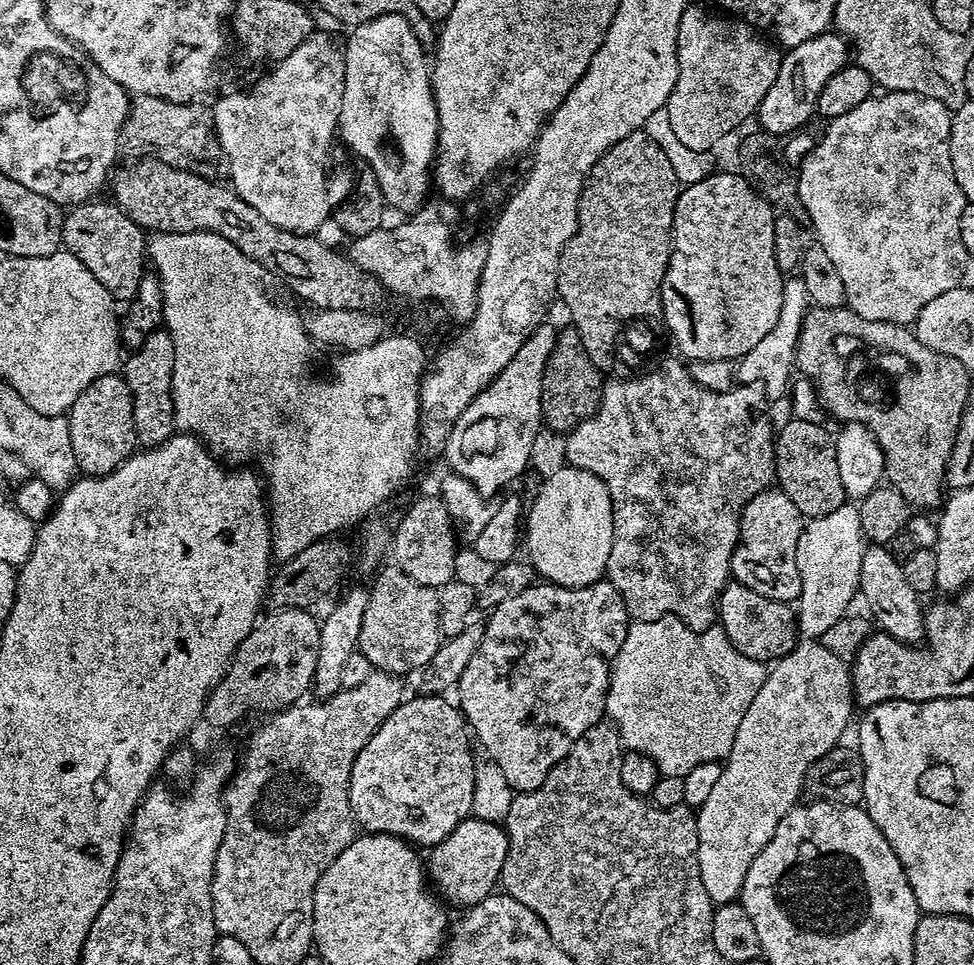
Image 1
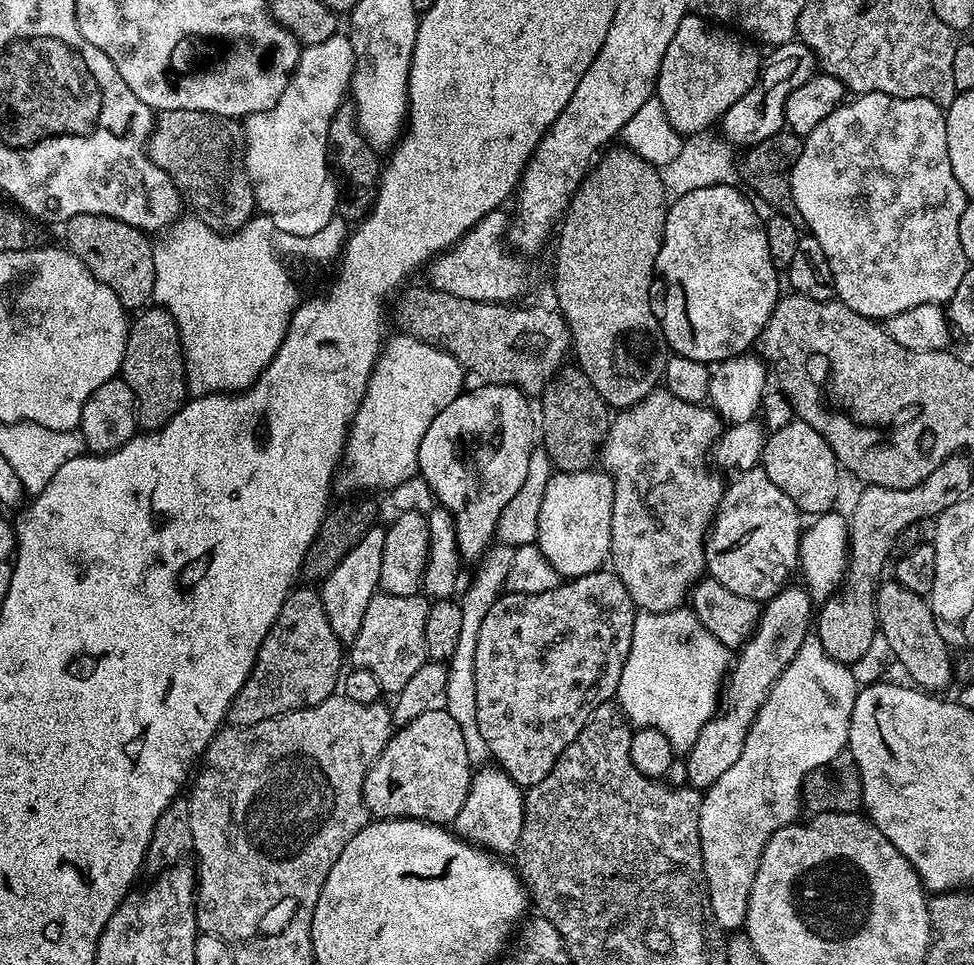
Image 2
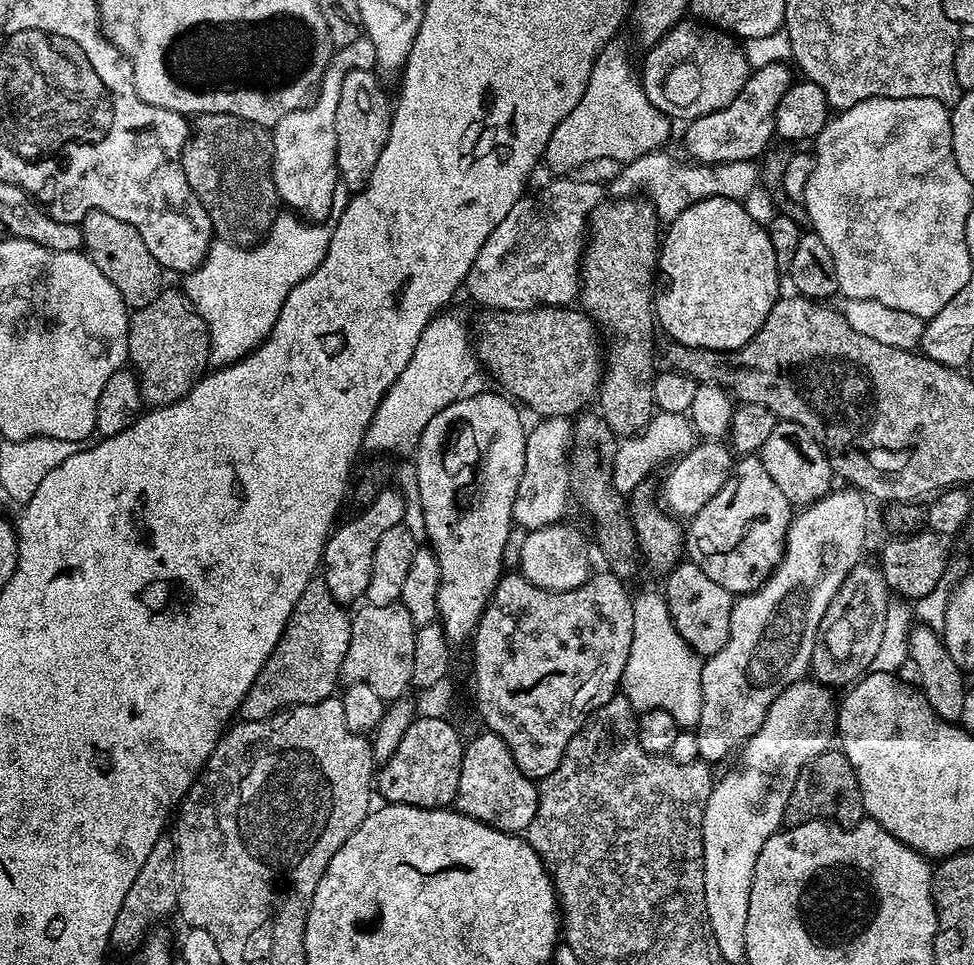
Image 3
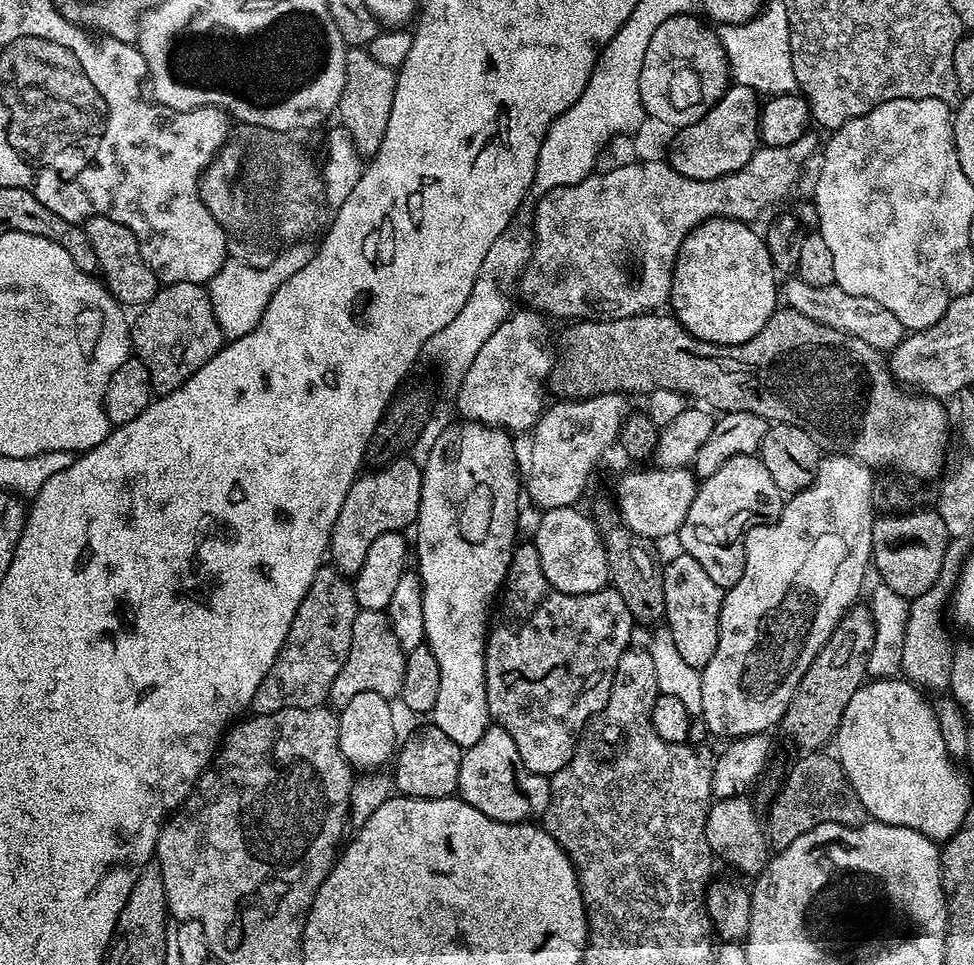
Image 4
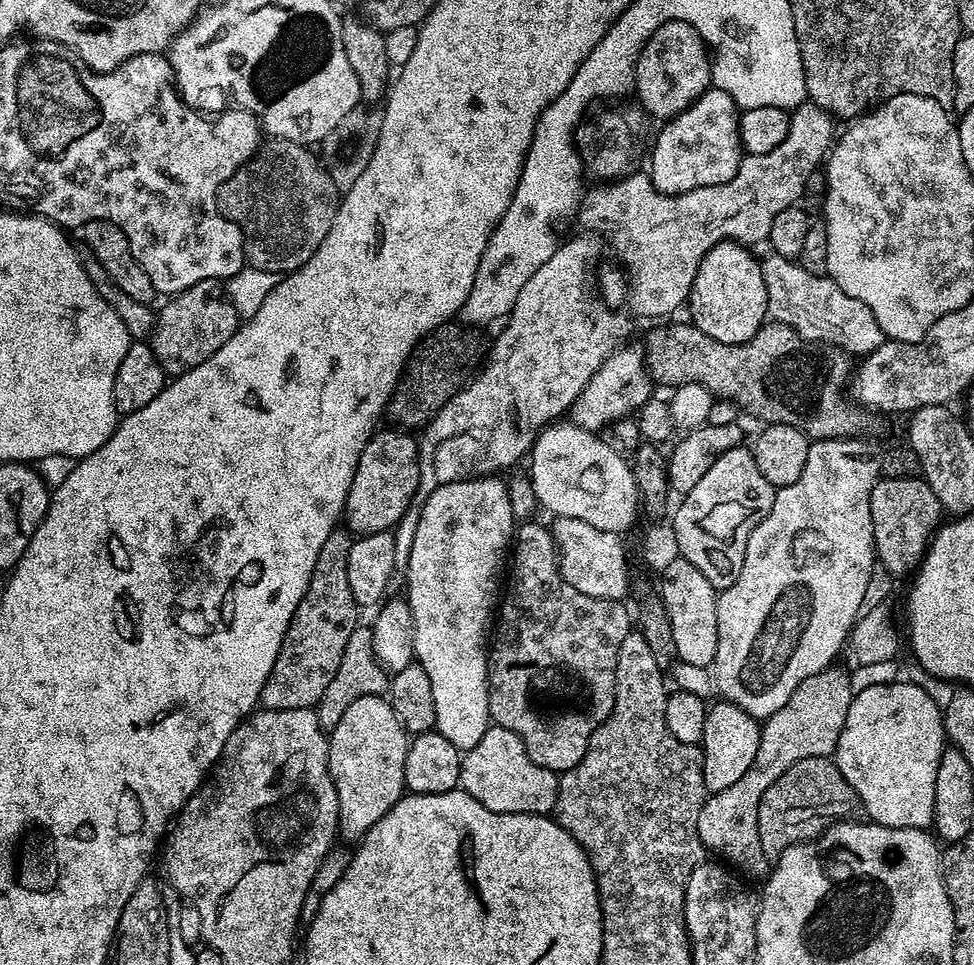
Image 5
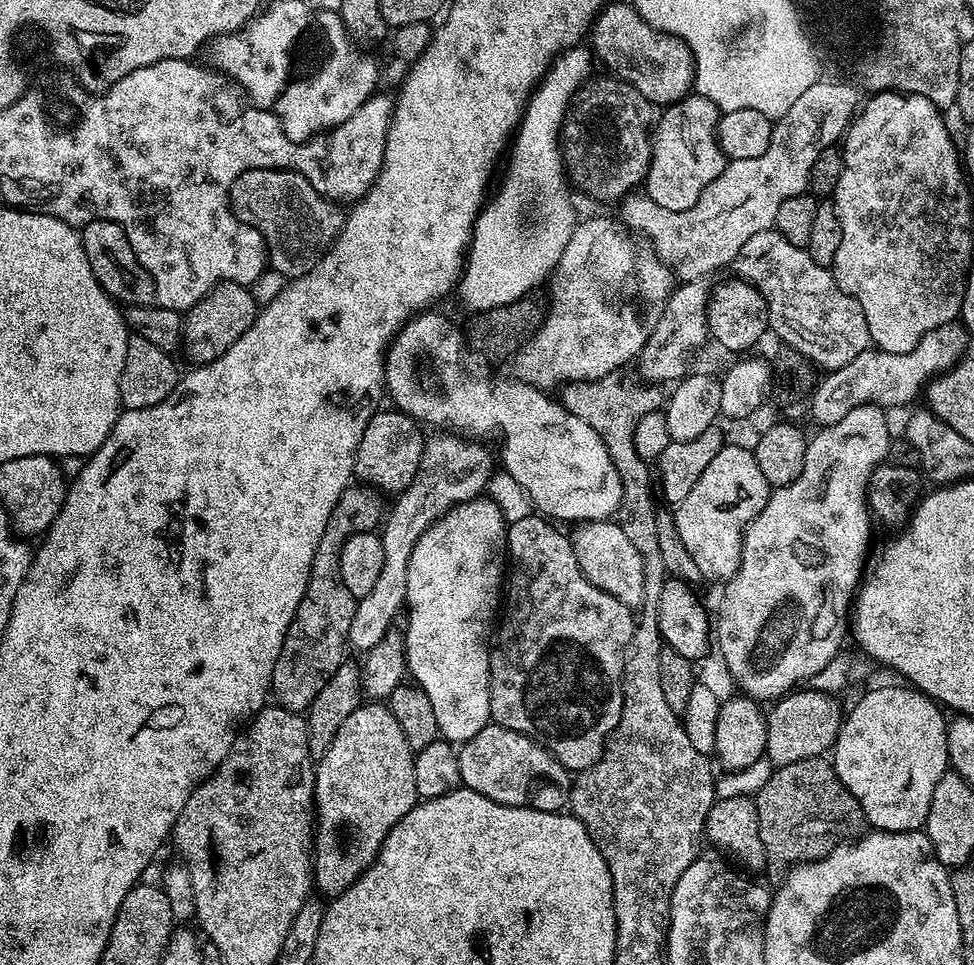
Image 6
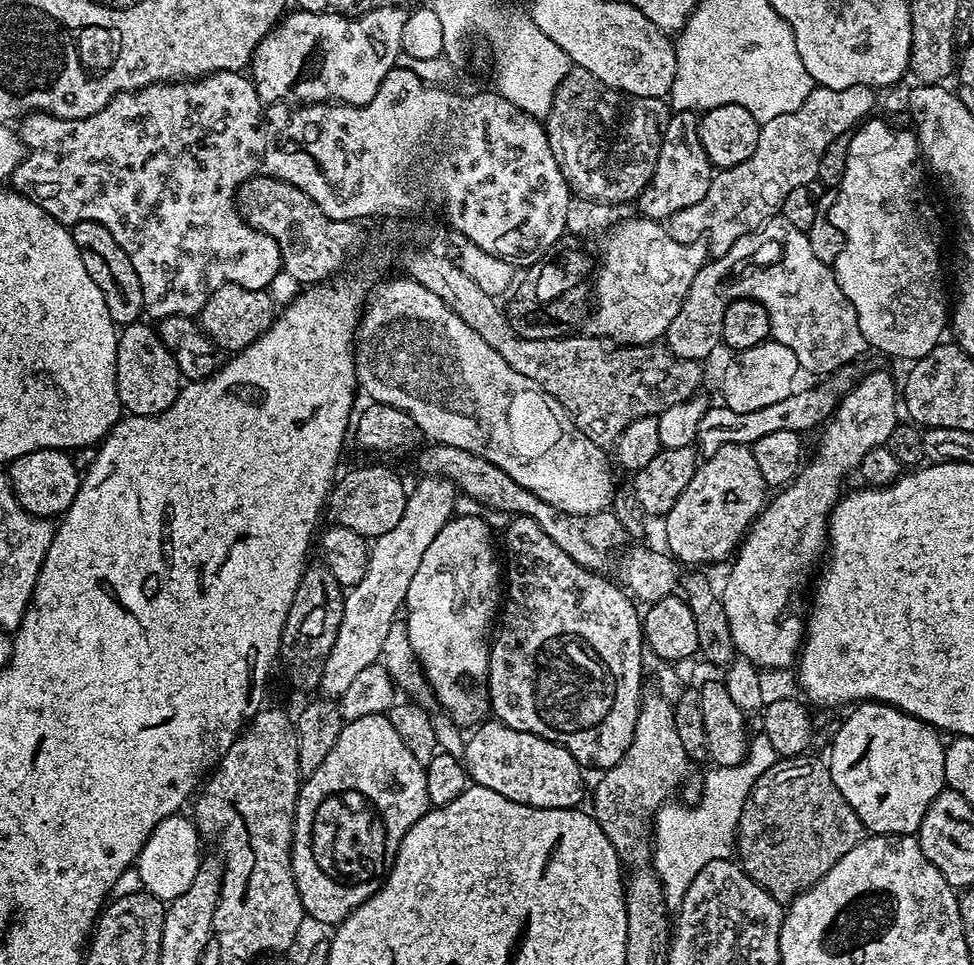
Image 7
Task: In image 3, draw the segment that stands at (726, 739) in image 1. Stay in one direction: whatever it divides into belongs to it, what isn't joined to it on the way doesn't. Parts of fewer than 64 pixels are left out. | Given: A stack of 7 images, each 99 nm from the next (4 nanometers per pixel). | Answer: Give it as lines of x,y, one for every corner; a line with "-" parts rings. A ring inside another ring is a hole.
659,591
644,592
632,601
634,610
634,638
630,642
630,658
622,681
622,695
637,710
657,708
666,710
681,729
695,729
702,714
701,657
678,634
670,618
668,603

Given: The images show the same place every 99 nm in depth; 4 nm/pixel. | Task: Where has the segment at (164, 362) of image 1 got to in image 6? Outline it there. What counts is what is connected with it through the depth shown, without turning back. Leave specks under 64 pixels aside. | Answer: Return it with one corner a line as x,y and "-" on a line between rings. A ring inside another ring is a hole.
225,280
211,288
193,308
183,313
182,352
189,356
193,365
208,364
218,359
250,326
256,321
258,301
252,297
251,291
243,284
235,284

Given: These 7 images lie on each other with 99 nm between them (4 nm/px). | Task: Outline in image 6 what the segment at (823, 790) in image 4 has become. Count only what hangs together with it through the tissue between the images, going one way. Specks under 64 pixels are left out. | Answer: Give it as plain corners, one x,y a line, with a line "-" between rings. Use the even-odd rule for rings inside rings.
815,756
802,762
794,762
790,766
782,766
773,771
772,776
754,797
758,810
758,834
762,846
766,850
769,861
775,864
808,864
811,860
821,860
842,843
851,842
863,835
869,827
864,817
862,806
846,790
846,786
838,778
835,768
827,759

